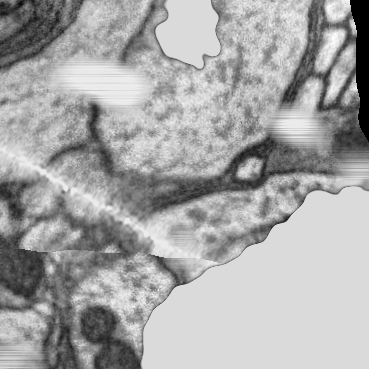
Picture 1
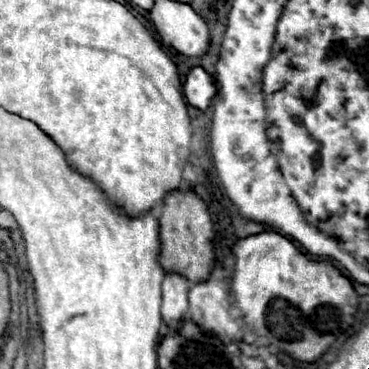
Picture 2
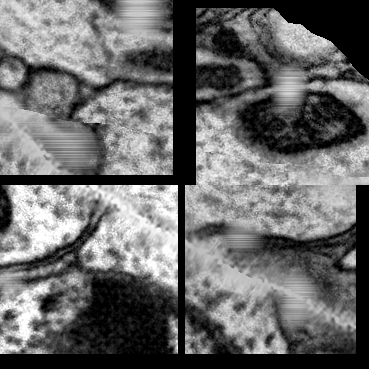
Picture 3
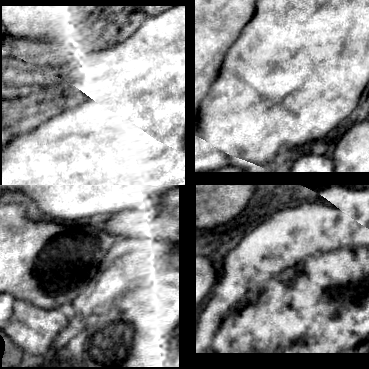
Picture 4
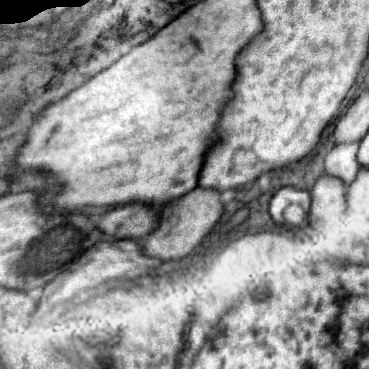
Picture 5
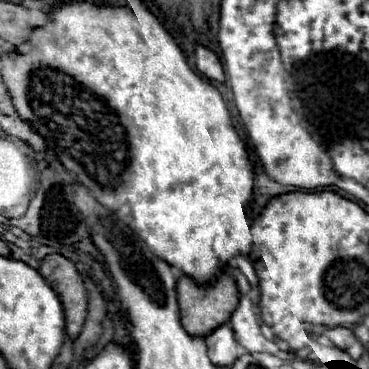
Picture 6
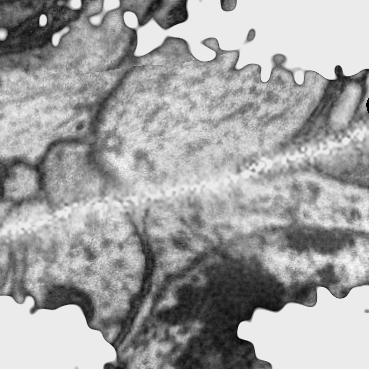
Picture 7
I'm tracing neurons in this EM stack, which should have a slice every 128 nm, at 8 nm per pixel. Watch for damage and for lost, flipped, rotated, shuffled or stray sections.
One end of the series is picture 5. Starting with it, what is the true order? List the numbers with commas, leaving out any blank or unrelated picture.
5, 4, 2, 1, 7, 3, 6

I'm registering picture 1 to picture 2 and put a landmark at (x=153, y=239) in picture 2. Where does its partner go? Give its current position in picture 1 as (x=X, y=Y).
(x=88, y=149)

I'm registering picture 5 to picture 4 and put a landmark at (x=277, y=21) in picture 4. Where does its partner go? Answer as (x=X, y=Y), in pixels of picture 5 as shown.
(x=252, y=61)

